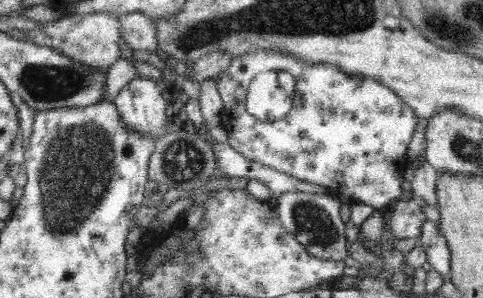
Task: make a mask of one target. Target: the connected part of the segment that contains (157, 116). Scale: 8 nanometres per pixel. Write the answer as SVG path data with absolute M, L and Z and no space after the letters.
M134 77L121 87L120 94L115 98L116 107L124 121L132 127L149 135L163 137L163 134L169 130L171 107L164 101L162 91L154 78Z

